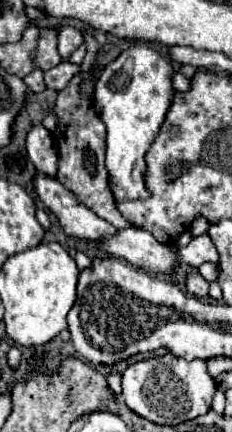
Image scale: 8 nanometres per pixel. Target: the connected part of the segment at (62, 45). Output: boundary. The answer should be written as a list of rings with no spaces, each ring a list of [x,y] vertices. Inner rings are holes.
[[[66,25],[60,33],[58,33],[58,51],[62,59],[68,59],[80,45],[84,43],[82,33],[76,27]]]

